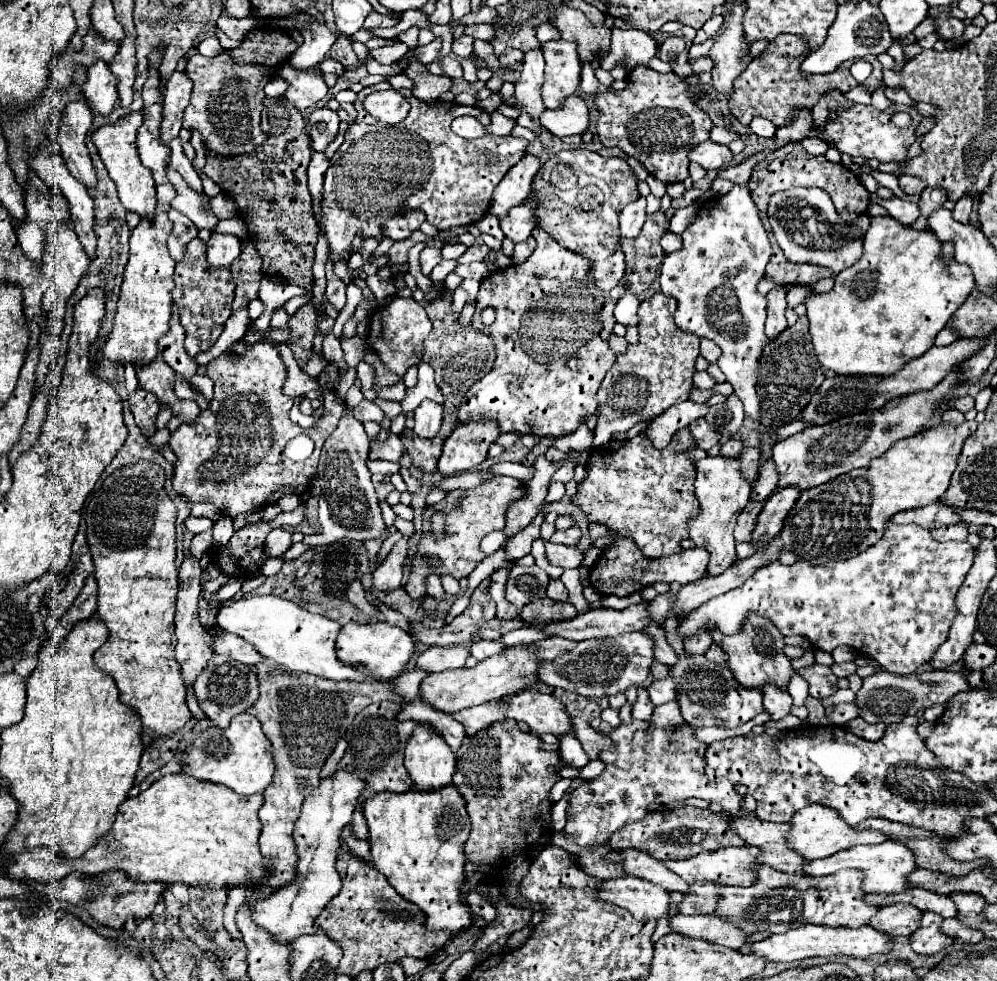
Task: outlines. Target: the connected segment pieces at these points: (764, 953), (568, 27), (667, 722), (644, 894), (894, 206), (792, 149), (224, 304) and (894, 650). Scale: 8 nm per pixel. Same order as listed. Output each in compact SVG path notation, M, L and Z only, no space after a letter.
M801 923L799 927L793 927L781 935L771 935L763 941L757 941L751 945L751 951L755 955L765 957L767 961L801 961L807 957L817 955L847 955L847 957L871 957L875 953L887 953L893 949L893 937L887 937L883 931L875 931L871 925L849 929L849 927L823 927L823 925L811 925Z
M563 5L555 9L551 23L561 31L565 41L577 43L579 59L583 63L601 61L605 53L609 53L611 29L607 25L593 25L581 11Z
M665 703L661 707L655 707L653 723L657 727L669 727L669 729L683 725L683 717L679 713L679 705L677 703Z
M625 875L619 879L607 879L599 887L601 899L629 909L629 913L639 921L659 921L669 913L669 893L655 883L647 883L645 879Z
M893 197L893 199L887 199L887 201L879 201L893 219L897 219L899 223L903 225L911 225L917 217L919 217L919 207L915 203L909 203L909 201L903 201L899 197Z
M789 143L777 151L773 151L763 163L759 163L755 169L753 169L753 175L749 179L749 189L751 189L751 197L753 201L757 203L759 211L761 211L761 219L763 223L767 223L767 203L769 203L769 197L777 191L783 191L783 189L791 189L791 187L821 187L825 189L833 203L835 203L835 209L837 213L865 213L867 207L869 207L869 191L863 187L863 183L859 181L859 177L847 169L845 165L841 163L831 163L827 161L823 155L821 157L815 157L815 155L809 155L801 143Z
M191 239L185 247L183 259L175 267L175 289L171 291L173 307L179 309L181 325L187 331L185 349L191 357L207 351L223 333L225 321L231 315L233 287L235 283L231 279L231 271L227 267L211 267L205 261L205 243L201 239Z
M889 523L883 537L857 557L831 561L827 565L809 565L807 561L783 565L781 561L771 561L759 567L741 587L709 599L701 607L693 609L687 617L679 619L677 633L681 639L713 629L719 629L723 635L735 635L741 629L741 623L745 623L751 613L757 613L767 617L783 635L801 635L817 649L831 653L833 649L847 645L857 653L875 659L885 671L911 675L921 665L925 665L933 657L935 649L947 639L951 623L957 615L955 597L965 581L967 571L971 569L973 557L975 549L967 541L939 543L925 527L917 527L915 523Z

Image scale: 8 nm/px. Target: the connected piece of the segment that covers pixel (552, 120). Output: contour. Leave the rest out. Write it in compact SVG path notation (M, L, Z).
M571 95L559 109L547 109L541 115L541 123L555 137L585 133L589 129L589 107L579 95Z

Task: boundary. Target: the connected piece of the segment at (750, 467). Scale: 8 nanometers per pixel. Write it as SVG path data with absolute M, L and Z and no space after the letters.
M743 447L743 451L739 453L739 467L743 477L753 483L757 479L757 471L759 471L759 449L757 447Z

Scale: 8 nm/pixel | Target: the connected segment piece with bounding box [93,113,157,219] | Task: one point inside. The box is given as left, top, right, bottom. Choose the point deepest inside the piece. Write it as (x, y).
(116, 145)

